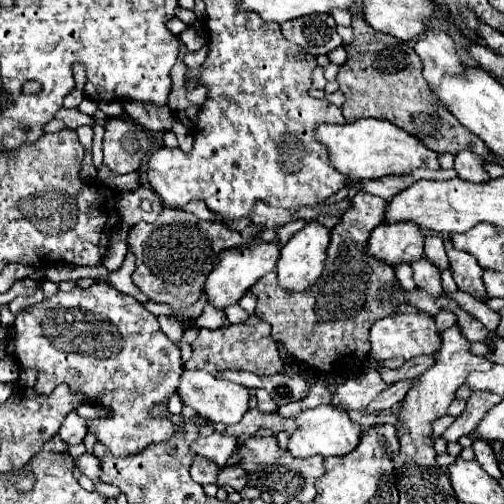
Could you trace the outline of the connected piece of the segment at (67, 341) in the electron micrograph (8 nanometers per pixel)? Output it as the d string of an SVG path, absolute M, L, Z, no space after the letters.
M98 282L86 290L74 288L72 292L58 292L50 300L42 300L36 306L24 310L16 316L16 360L22 368L36 366L40 376L36 380L36 390L40 394L50 394L52 388L66 382L72 390L84 390L90 402L102 408L110 408L112 416L106 420L88 420L88 430L96 434L98 442L104 442L116 456L130 456L144 450L152 442L164 442L172 436L170 420L154 420L148 410L166 400L178 390L182 364L180 348L174 344L158 326L158 320L148 312L136 298L126 296L112 288L110 284Z

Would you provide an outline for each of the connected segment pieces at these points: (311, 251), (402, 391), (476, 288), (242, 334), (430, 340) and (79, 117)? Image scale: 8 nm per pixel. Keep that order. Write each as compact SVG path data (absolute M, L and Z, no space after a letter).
M310 222L300 232L296 232L282 248L282 254L278 260L276 274L278 274L280 288L286 292L306 292L308 286L312 286L324 270L328 242L330 242L330 230L318 222Z
M414 378L412 380L402 380L392 384L388 390L384 390L384 394L380 394L380 398L376 398L376 402L372 402L372 406L368 406L366 412L384 412L396 404L400 404L404 400L404 396L408 394L408 390L414 386Z
M446 238L446 246L448 246L450 270L452 270L454 282L458 284L458 290L468 292L476 300L486 300L488 294L486 294L484 280L482 280L484 270L478 266L476 258L472 258L470 254L466 254L462 250L456 250L448 238Z
M258 316L248 318L236 326L224 326L218 330L202 328L198 338L192 342L192 358L186 362L184 368L188 370L206 370L214 374L216 370L246 370L258 376L272 376L282 372L282 358L278 354L276 342L270 336L270 324L260 320Z
M408 314L408 316L390 316L384 320L378 320L370 330L370 358L374 360L388 360L394 356L402 356L404 360L410 360L418 354L434 354L442 342L434 318L428 314Z
M62 108L62 110L56 114L56 118L62 120L62 122L66 122L66 126L72 128L72 130L76 130L78 126L94 126L94 118L88 116L88 114L84 114L84 112L80 112L80 110L76 110L76 108L74 108L74 110Z

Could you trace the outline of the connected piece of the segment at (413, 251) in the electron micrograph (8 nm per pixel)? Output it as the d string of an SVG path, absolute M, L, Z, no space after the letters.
M398 222L398 224L380 224L372 230L370 240L366 244L366 252L384 262L386 266L398 264L412 264L420 260L424 254L424 234L412 222Z

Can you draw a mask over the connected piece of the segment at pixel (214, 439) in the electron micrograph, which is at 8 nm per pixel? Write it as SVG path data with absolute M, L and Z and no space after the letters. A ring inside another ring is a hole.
M214 432L212 436L206 438L198 438L192 444L192 450L200 456L206 456L210 460L214 460L220 468L224 468L228 456L236 450L236 438L230 434L218 434Z

